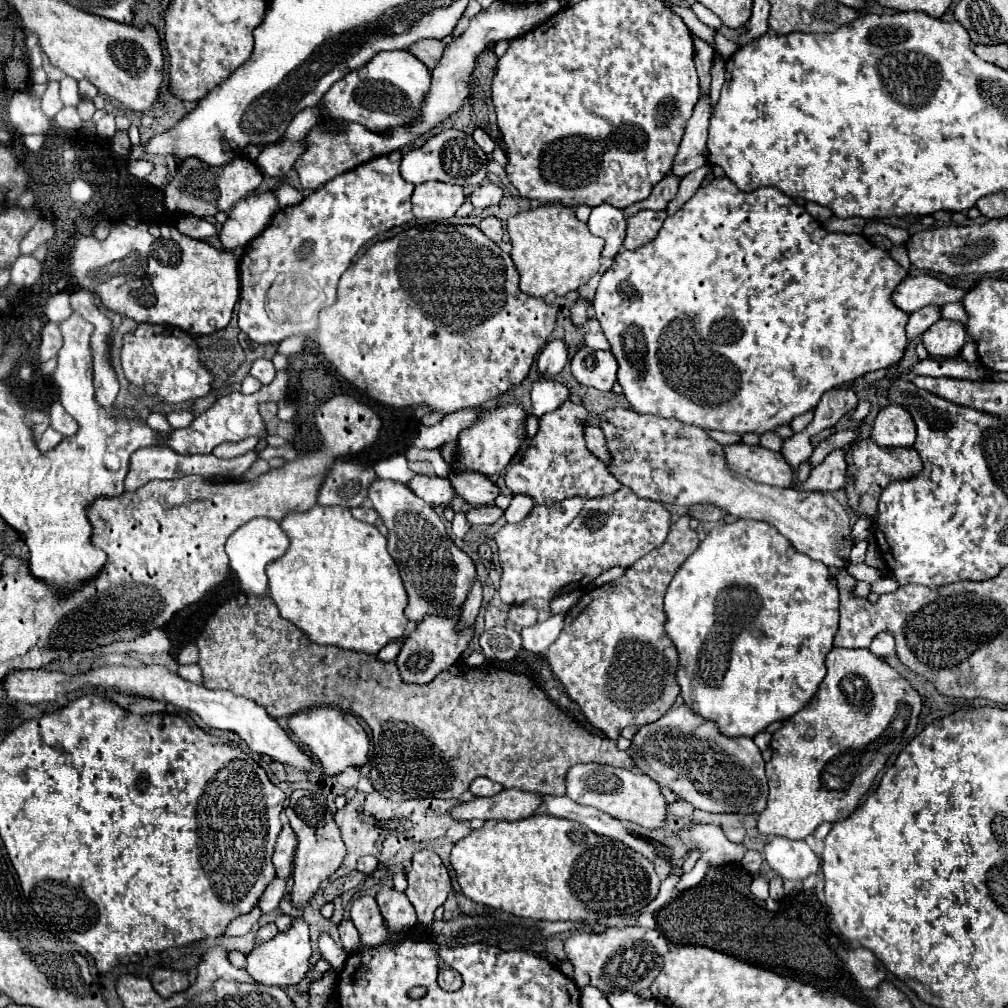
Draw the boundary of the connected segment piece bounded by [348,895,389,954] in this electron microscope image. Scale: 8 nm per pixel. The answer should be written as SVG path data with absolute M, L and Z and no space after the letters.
M360 896L352 902L350 920L354 922L356 930L360 932L360 946L348 954L356 954L362 948L379 946L388 937L389 930L380 914L376 900L372 896Z

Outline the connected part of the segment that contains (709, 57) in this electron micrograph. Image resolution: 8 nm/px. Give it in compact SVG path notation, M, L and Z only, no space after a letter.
M700 38L694 40L694 46L696 46L696 70L698 70L698 80L700 80L700 96L702 96L710 92L710 68L712 68L714 54L712 54L712 48Z

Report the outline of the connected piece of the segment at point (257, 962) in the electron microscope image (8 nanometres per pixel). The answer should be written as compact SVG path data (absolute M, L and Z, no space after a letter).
M294 920L292 928L288 932L280 932L276 938L270 942L262 944L260 948L254 948L248 954L248 966L246 972L260 984L268 986L296 986L300 984L308 972L310 972L310 956L312 956L312 946L310 946L310 936L308 936L308 924L302 920Z

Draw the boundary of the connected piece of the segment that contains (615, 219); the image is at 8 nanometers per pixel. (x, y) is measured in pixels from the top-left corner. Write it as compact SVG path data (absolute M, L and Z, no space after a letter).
M600 204L600 206L592 208L588 228L594 236L600 236L606 240L602 256L614 258L626 236L626 218L624 218L622 210L612 208L610 204Z

